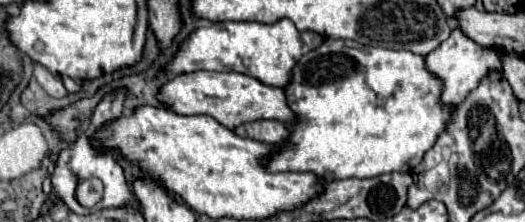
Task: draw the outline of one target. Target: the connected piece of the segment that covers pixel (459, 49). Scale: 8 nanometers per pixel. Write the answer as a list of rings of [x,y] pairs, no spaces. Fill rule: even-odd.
[[[458,29],[452,31],[452,35],[442,41],[434,51],[430,51],[430,55],[424,57],[426,69],[442,79],[442,105],[450,105],[456,107],[458,103],[462,103],[462,99],[478,87],[478,81],[490,71],[490,69],[500,69],[500,55],[494,47],[480,47],[478,43],[474,43],[472,39],[464,37]]]

